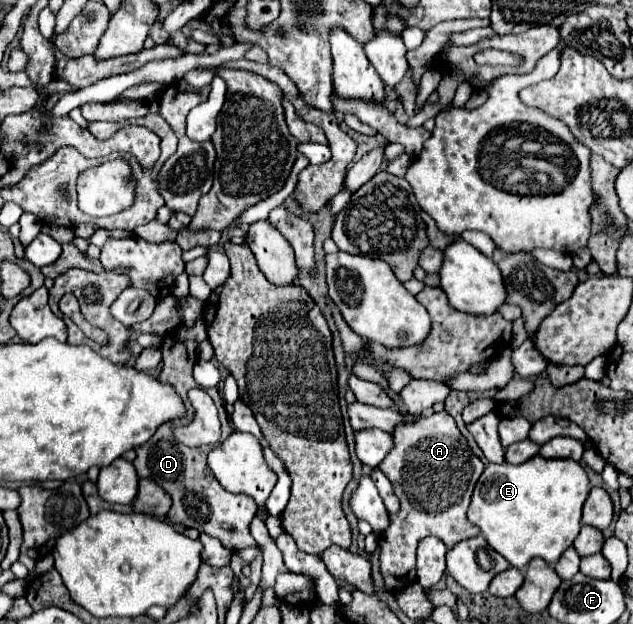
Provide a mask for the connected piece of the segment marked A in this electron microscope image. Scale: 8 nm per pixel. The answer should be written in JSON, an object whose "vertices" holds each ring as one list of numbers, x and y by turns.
{"vertices":[[434,412,420,420,402,422,392,430,392,440,394,446,378,464,378,470,392,482,394,494,400,500,400,510,390,514,390,524,380,534,378,548,384,590,394,594,416,582,414,556,418,540,436,536,452,548,462,540,478,536,480,528,466,520,466,510,484,464,470,450,448,412]]}

